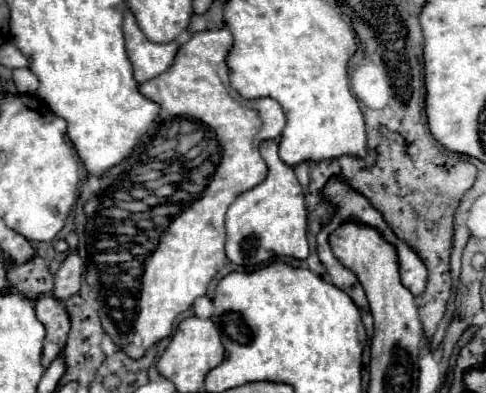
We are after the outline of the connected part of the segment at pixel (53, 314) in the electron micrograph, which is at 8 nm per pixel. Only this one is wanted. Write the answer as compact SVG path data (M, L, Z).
M45 297L35 303L37 319L45 325L47 337L43 345L43 367L49 367L49 363L63 351L67 333L69 333L69 317L63 301L57 301L55 297Z

